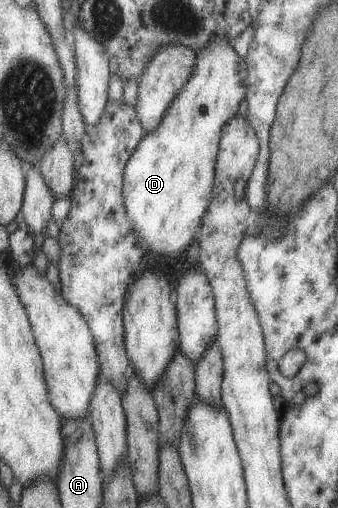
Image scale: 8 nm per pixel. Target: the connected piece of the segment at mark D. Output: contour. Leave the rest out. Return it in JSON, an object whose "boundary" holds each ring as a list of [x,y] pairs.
{"boundary":[[[224,37],[207,44],[198,51],[190,80],[166,109],[159,127],[147,133],[137,144],[124,167],[122,196],[126,218],[135,234],[138,246],[148,258],[177,258],[193,243],[195,231],[200,228],[215,185],[215,158],[218,154],[221,128],[237,115],[238,106],[245,97],[246,63],[232,49]]]}

